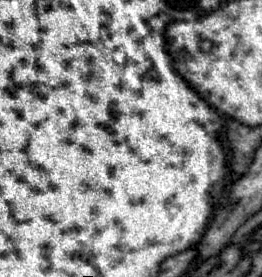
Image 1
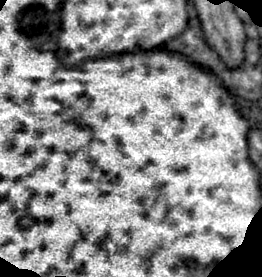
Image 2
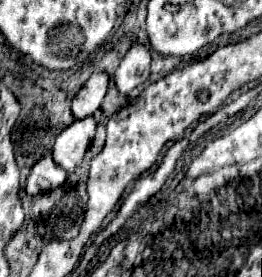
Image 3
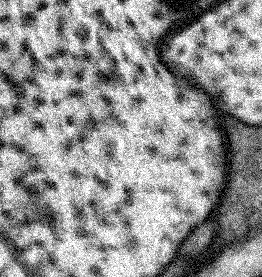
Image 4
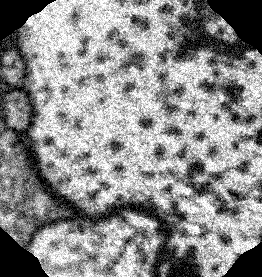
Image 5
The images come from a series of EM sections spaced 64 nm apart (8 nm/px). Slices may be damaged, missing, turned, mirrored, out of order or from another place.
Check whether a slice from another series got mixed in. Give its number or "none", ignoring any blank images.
3

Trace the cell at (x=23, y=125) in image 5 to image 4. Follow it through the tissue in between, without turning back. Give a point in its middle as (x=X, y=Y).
(x=198, y=241)

